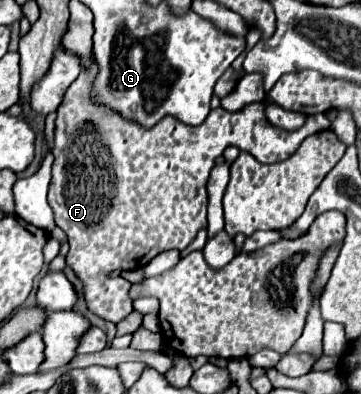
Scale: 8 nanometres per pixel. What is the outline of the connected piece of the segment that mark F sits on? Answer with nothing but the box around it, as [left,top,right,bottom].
[48,55,330,323]

